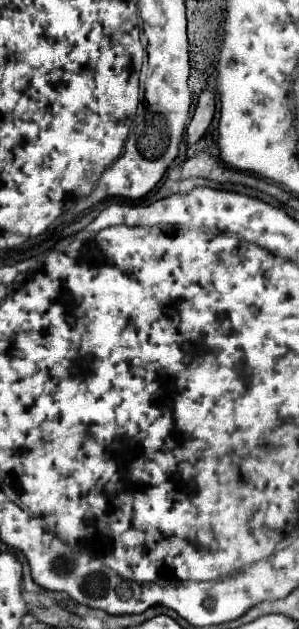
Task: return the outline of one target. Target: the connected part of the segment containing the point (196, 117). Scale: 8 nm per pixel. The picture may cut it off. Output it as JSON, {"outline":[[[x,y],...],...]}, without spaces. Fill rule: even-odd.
{"outline":[[[203,90],[201,96],[197,98],[197,108],[191,118],[191,124],[187,128],[187,146],[199,142],[203,134],[207,132],[211,120],[215,114],[215,94],[211,90]]]}

